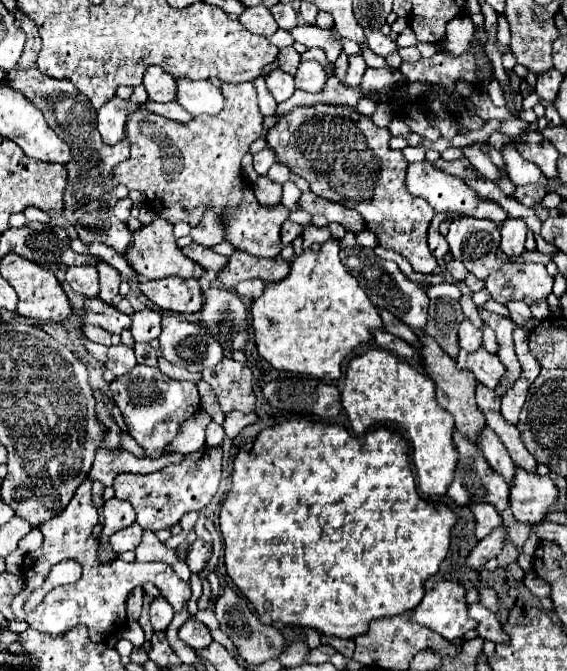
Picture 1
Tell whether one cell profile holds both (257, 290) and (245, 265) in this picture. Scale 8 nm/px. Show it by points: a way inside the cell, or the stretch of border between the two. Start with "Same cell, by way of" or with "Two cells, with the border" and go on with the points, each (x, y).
Two cells, with the border (234, 289), (234, 287), (237, 284), (239, 284), (239, 282), (247, 281), (250, 279), (259, 279), (266, 283)

